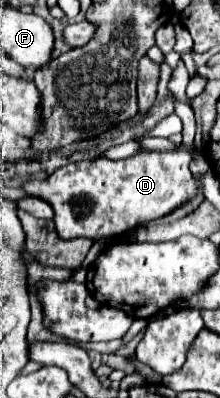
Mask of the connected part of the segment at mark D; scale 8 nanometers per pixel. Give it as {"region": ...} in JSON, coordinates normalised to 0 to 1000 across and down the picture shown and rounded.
{"region":[[[827,362],[773,382],[618,382],[564,402],[382,402],[255,427],[200,452],[127,452],[100,477],[191,497],[245,523],[245,558],[273,598],[491,598],[609,568],[736,548],[864,503],[891,482],[855,412],[891,367]]]}

